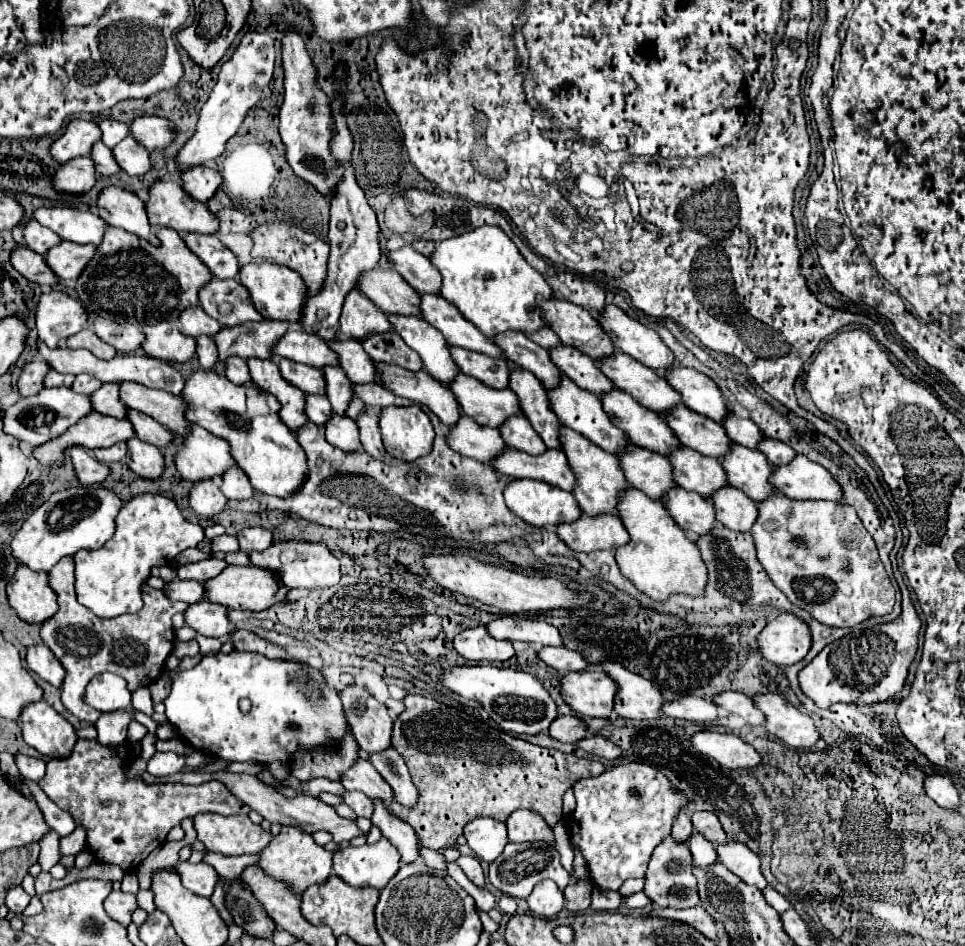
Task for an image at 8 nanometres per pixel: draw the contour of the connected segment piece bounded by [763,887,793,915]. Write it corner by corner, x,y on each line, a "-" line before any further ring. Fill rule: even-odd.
767,887
767,889
763,889
763,895
765,895
765,899
767,899
767,903
781,915
781,913
785,913
787,909
793,909
793,905
791,905
791,901
787,899
787,897
783,897
779,891
775,891
775,889
771,889
771,887

